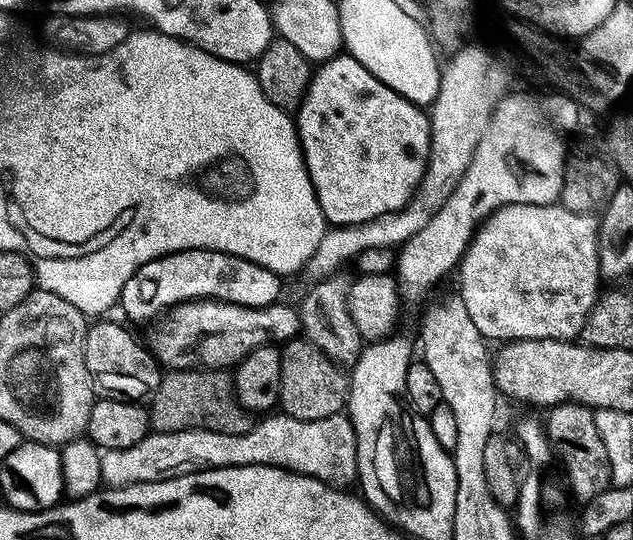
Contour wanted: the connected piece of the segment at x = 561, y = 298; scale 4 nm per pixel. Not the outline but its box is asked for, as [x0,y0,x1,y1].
[457,204,601,342]

